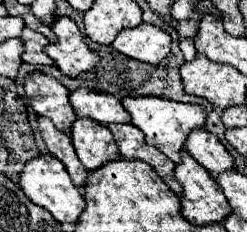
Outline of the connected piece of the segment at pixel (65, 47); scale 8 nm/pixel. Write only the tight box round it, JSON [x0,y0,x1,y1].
[45,16,99,78]

